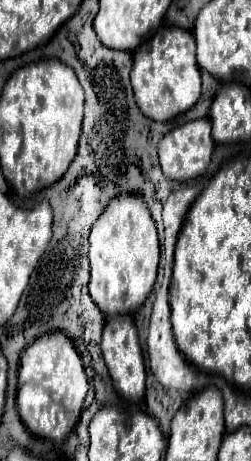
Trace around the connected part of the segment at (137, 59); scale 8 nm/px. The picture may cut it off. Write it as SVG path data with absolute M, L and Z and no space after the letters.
M170 26L160 28L146 44L134 52L132 88L138 106L152 120L172 120L190 110L200 98L200 68L196 64L196 42L192 32Z

